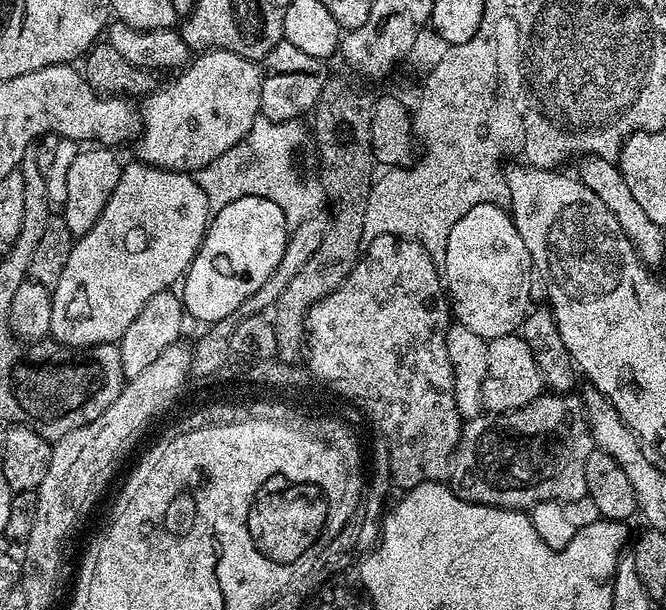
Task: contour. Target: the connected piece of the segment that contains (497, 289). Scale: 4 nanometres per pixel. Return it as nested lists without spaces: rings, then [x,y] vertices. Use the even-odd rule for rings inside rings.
[[[499,204],[474,206],[450,230],[442,279],[450,297],[452,315],[484,340],[517,333],[527,318],[532,301],[534,265],[511,215]]]

